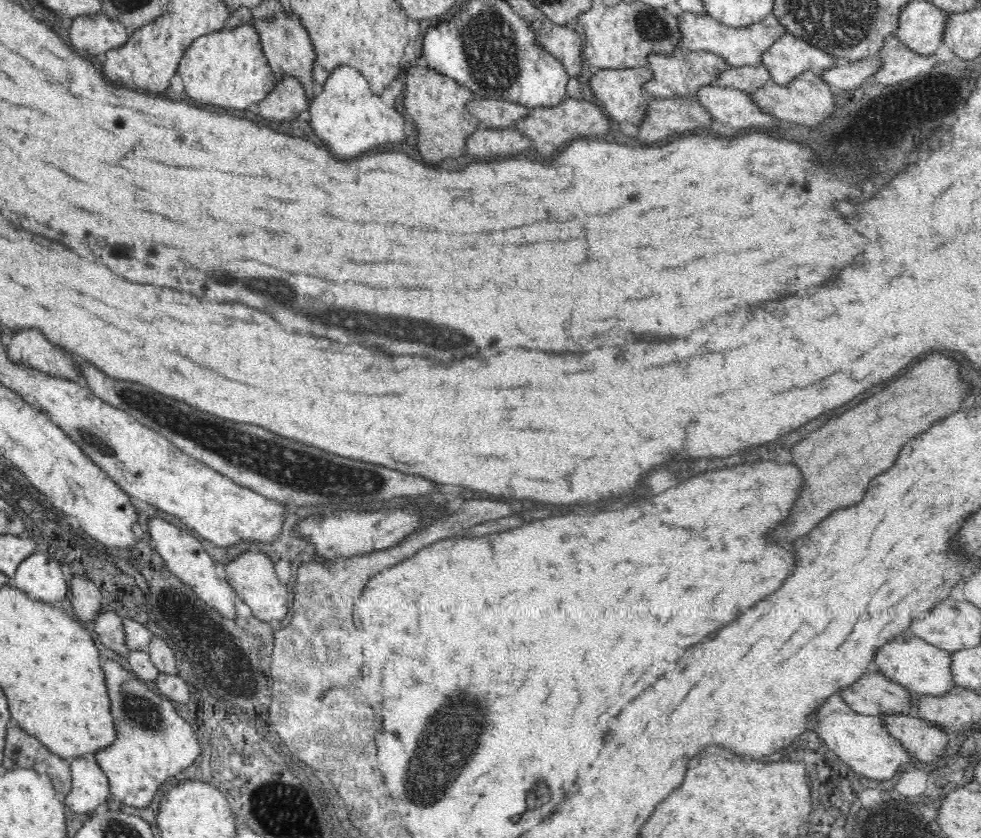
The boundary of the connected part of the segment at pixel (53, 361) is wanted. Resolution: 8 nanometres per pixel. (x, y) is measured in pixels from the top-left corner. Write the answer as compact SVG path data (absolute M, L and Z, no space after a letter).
M36 328L14 332L11 342L6 348L6 355L12 363L26 365L26 367L46 373L48 376L81 381L80 369L77 369L76 362L68 355L68 350L44 338Z

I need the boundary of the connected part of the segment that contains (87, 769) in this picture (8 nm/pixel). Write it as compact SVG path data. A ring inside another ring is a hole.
M89 755L70 759L69 765L71 788L64 796L64 804L74 812L91 813L110 796L108 777Z

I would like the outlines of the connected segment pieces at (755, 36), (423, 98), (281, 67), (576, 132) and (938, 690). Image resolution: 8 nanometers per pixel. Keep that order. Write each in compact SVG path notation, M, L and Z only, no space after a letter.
M683 12L679 18L682 40L681 48L690 51L706 51L721 56L732 67L759 67L763 64L763 54L787 32L784 25L769 14L760 22L749 27L734 28L718 22L710 15L696 15Z
M416 65L411 67L406 73L406 95L403 105L406 108L406 114L414 120L418 128L418 148L428 162L442 162L442 160L457 160L466 154L467 138L472 136L481 124L479 120L468 109L467 104L476 98L476 95L464 86L460 86L453 78L443 75L430 68L421 68Z
M279 9L275 14L275 19L266 21L266 19L253 19L251 24L259 34L263 51L274 73L276 82L280 82L286 77L294 77L300 81L304 94L308 98L308 102L316 96L314 95L313 80L313 64L316 60L316 53L313 51L313 44L304 29L304 25L300 23L300 19L296 15L288 15L284 10Z
M564 99L559 105L548 108L530 109L527 117L517 120L514 128L527 136L533 143L533 148L538 151L541 159L552 158L554 152L562 150L564 146L570 142L580 138L580 136L589 136L588 134L596 134L596 130L610 120L608 114L602 112L602 107L588 104L588 102L580 102L580 100Z
M900 636L876 651L880 672L891 681L901 684L914 696L942 696L956 686L952 674L952 653L937 648L919 637L909 640Z

